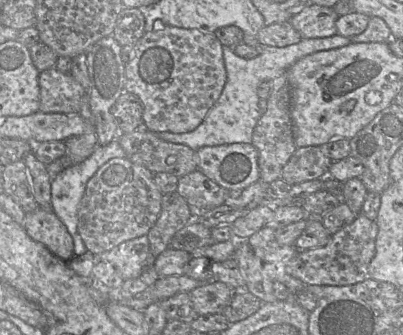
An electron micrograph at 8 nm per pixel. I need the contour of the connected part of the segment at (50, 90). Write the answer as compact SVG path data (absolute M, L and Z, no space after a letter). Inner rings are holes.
M56 67L39 73L40 105L39 111L43 113L80 113L84 88L70 73L62 73Z

